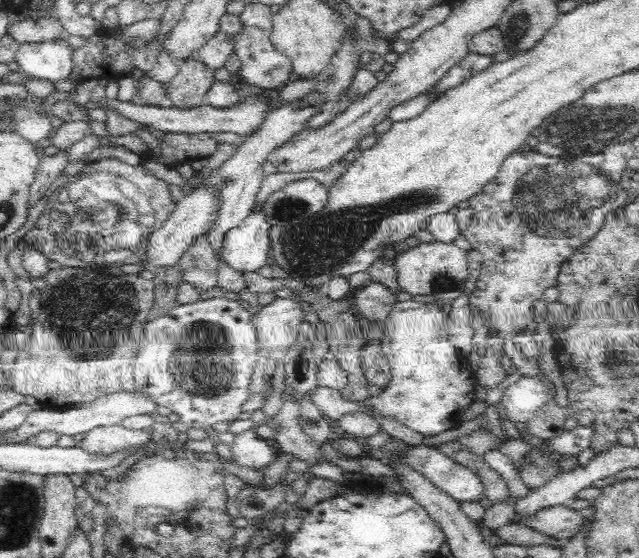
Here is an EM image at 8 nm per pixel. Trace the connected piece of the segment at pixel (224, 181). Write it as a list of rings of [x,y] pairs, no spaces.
[[[314,91],[306,94],[297,100],[287,102],[281,108],[267,112],[261,126],[255,134],[246,136],[241,146],[237,148],[234,155],[226,161],[219,171],[207,177],[203,183],[215,185],[217,193],[221,195],[221,208],[218,218],[208,231],[207,239],[214,253],[216,264],[218,265],[217,287],[223,289],[225,293],[240,293],[246,288],[244,274],[240,274],[233,266],[222,260],[222,251],[226,235],[237,226],[240,226],[251,212],[255,205],[256,194],[259,192],[262,180],[266,177],[261,165],[268,160],[269,153],[288,138],[291,138],[299,129],[302,129],[305,121],[318,110],[321,110],[322,96]]]

